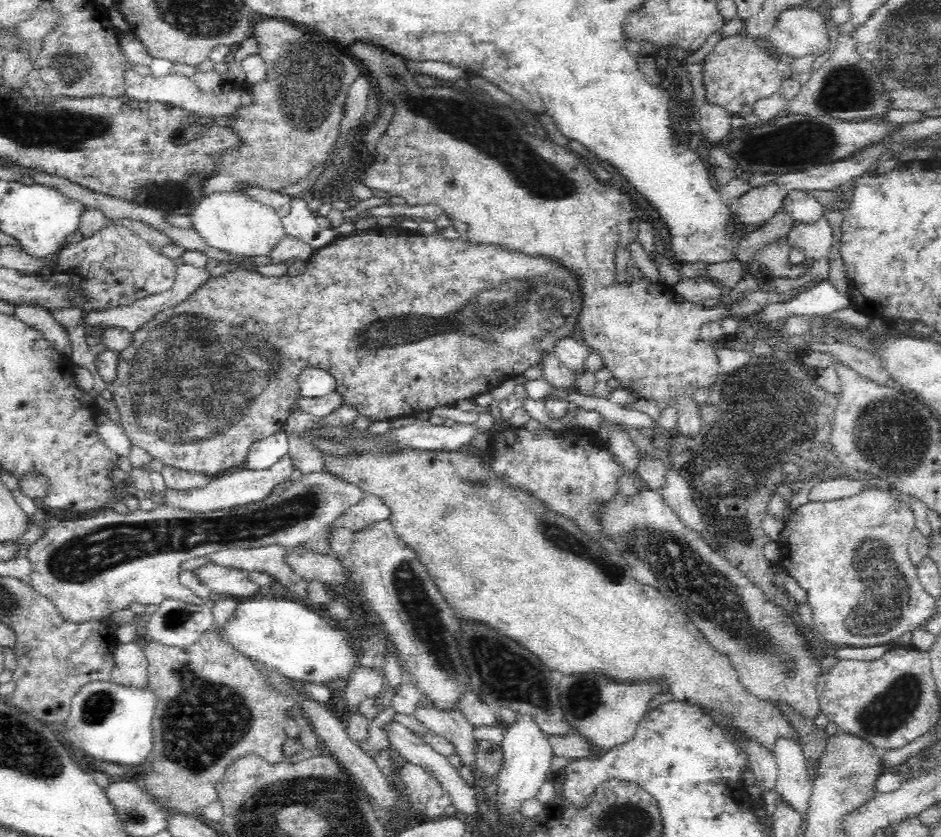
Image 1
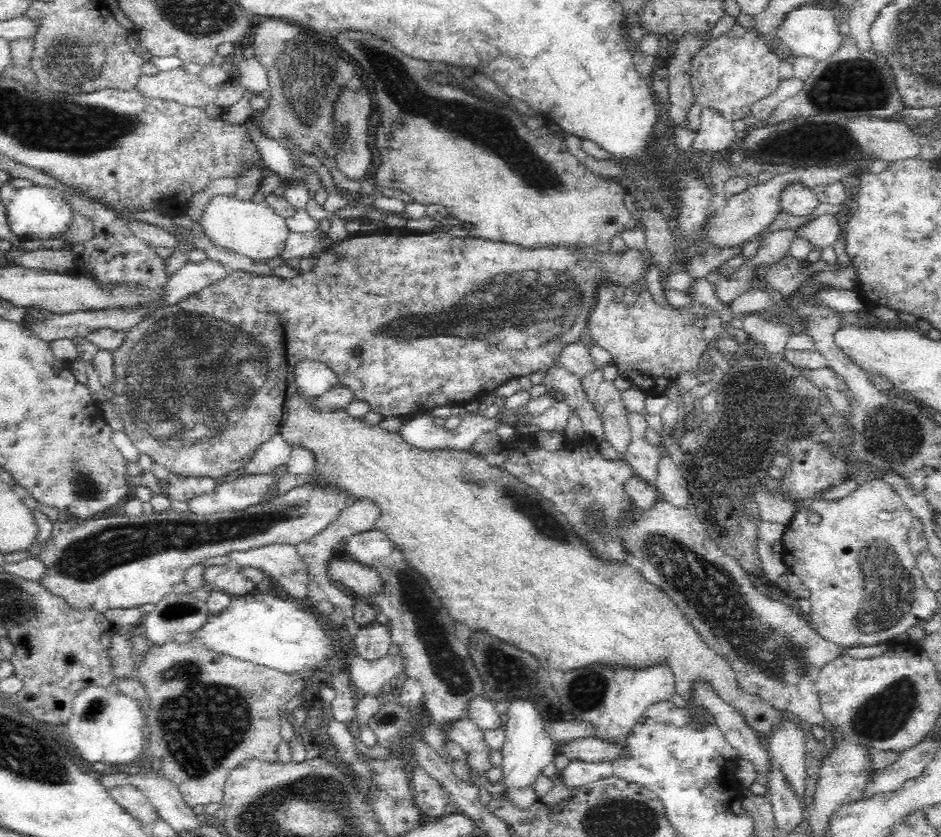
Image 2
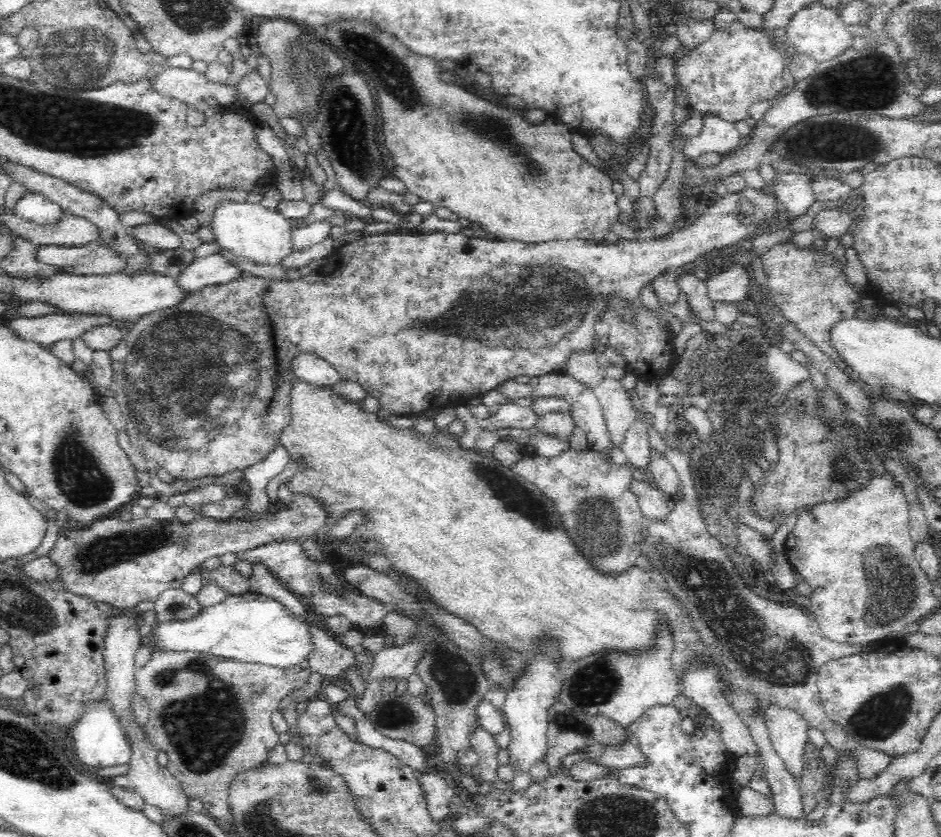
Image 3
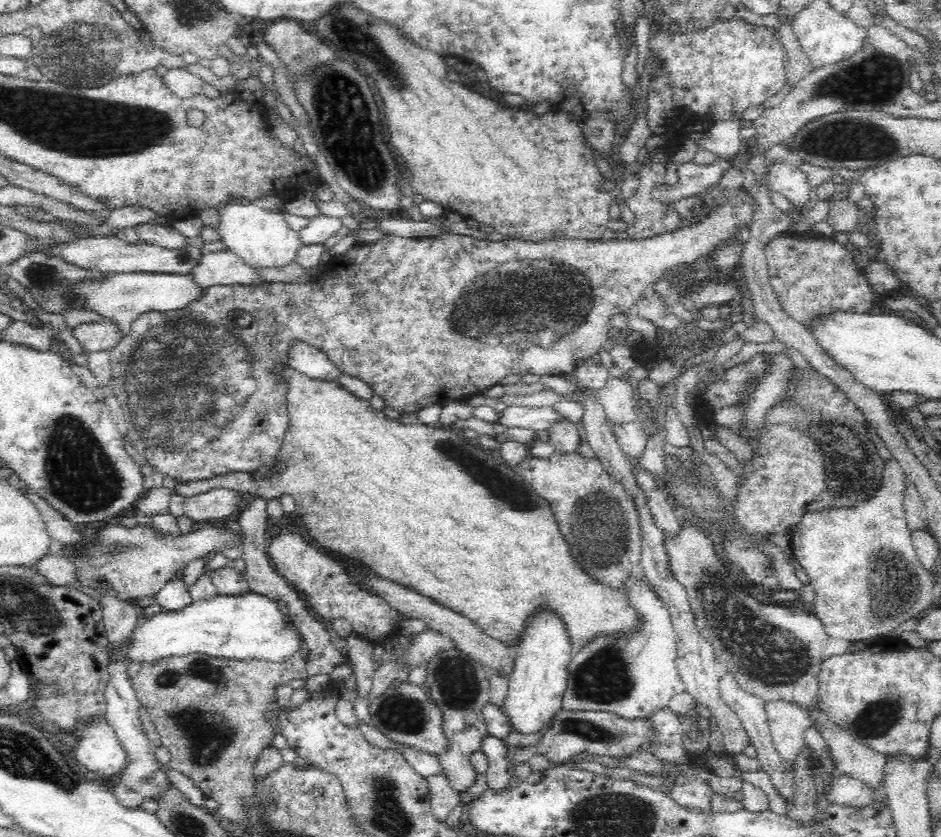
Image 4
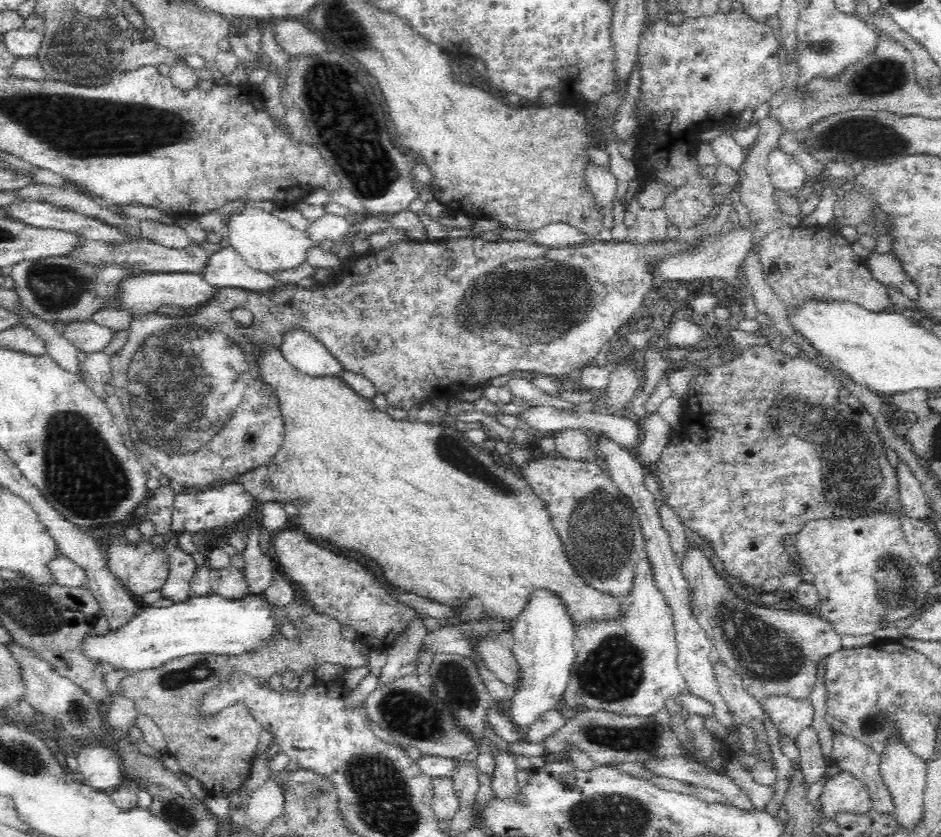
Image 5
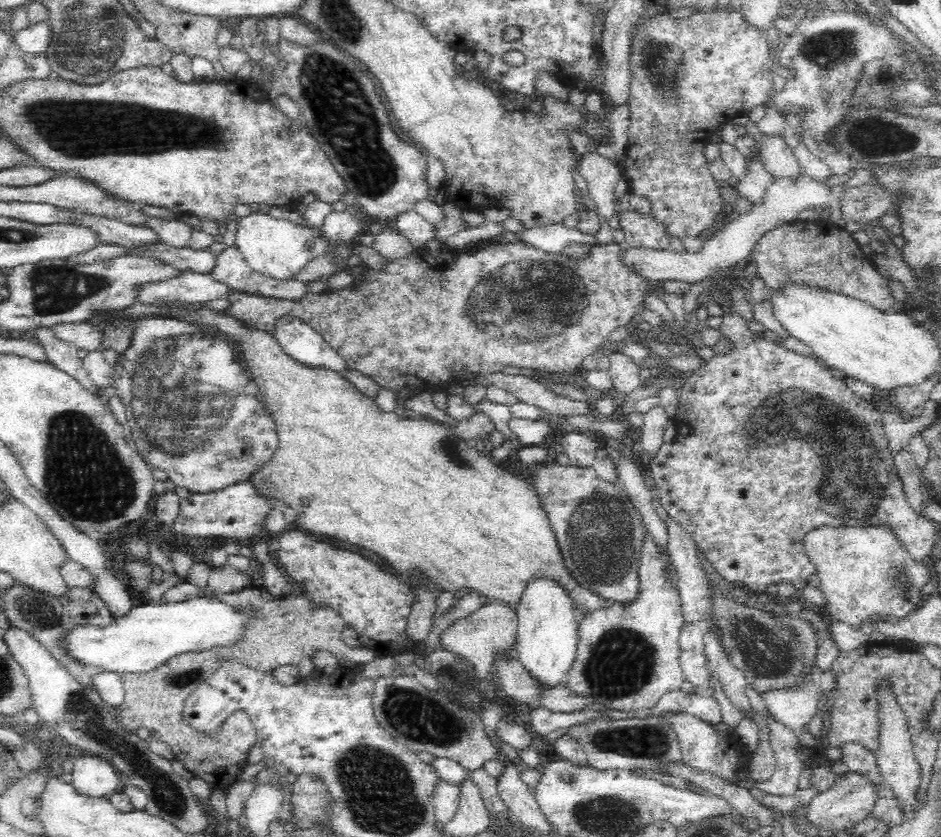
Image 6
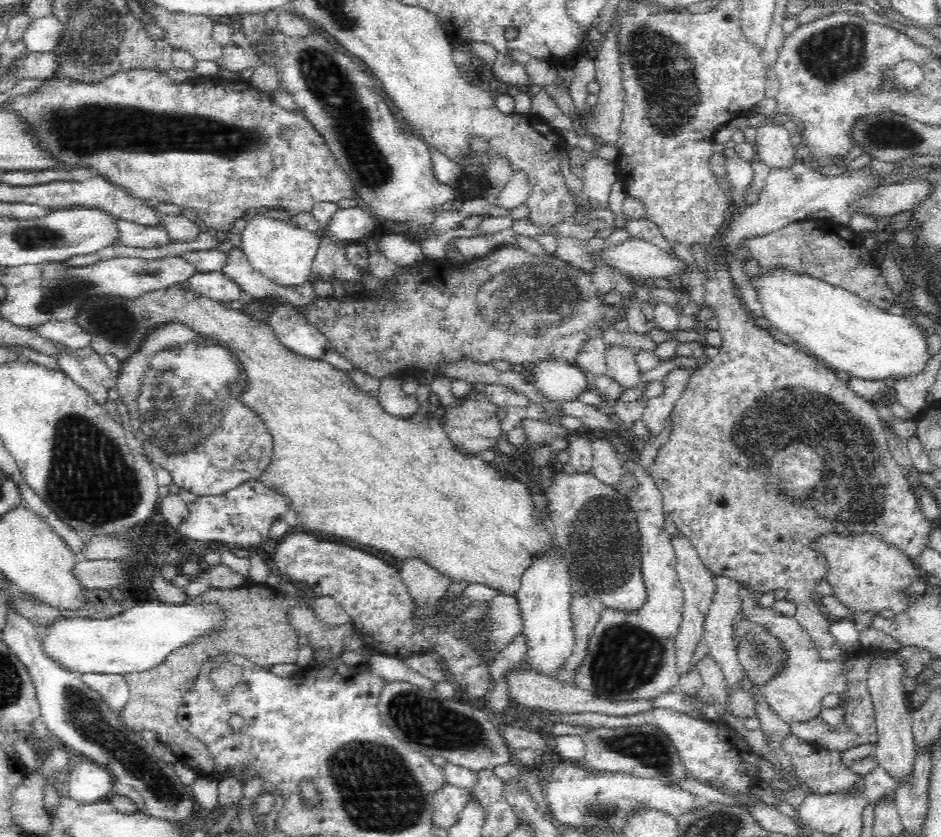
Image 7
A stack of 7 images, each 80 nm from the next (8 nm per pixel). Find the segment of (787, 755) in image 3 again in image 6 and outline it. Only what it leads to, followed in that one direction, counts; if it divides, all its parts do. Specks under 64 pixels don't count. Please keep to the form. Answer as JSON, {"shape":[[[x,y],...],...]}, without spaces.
{"shape":[[[808,664],[800,670],[800,674],[795,678],[794,686],[779,687],[778,690],[766,690],[762,692],[762,698],[770,713],[778,722],[790,727],[798,732],[808,724],[820,710],[818,710],[818,700],[820,692],[832,692],[838,689],[838,679],[833,672],[832,666],[828,670],[822,670],[818,664]]]}

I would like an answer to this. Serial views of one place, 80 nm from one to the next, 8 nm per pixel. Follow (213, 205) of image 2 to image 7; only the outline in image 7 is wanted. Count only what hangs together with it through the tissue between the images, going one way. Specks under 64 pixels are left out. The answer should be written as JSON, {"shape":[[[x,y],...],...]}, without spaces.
{"shape":[[[254,213],[247,218],[240,244],[240,250],[254,270],[274,284],[300,289],[313,282],[312,264],[319,247],[318,232],[293,226],[287,220],[272,220]]]}

